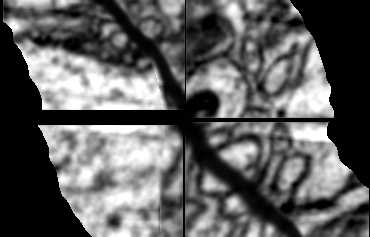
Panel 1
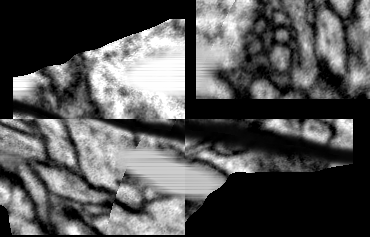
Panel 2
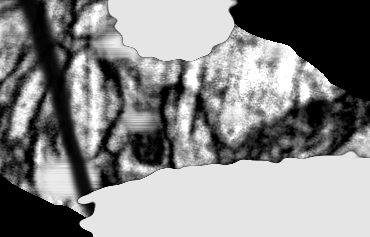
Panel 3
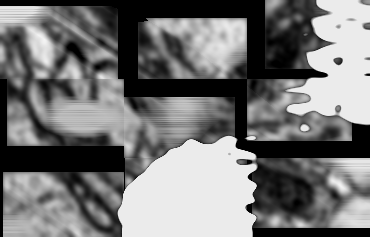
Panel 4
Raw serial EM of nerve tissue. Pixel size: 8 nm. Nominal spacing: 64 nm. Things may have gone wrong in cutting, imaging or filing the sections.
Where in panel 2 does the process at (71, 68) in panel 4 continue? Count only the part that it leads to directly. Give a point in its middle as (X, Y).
(60, 145)

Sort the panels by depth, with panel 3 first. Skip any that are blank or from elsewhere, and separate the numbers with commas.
3, 1, 2, 4

